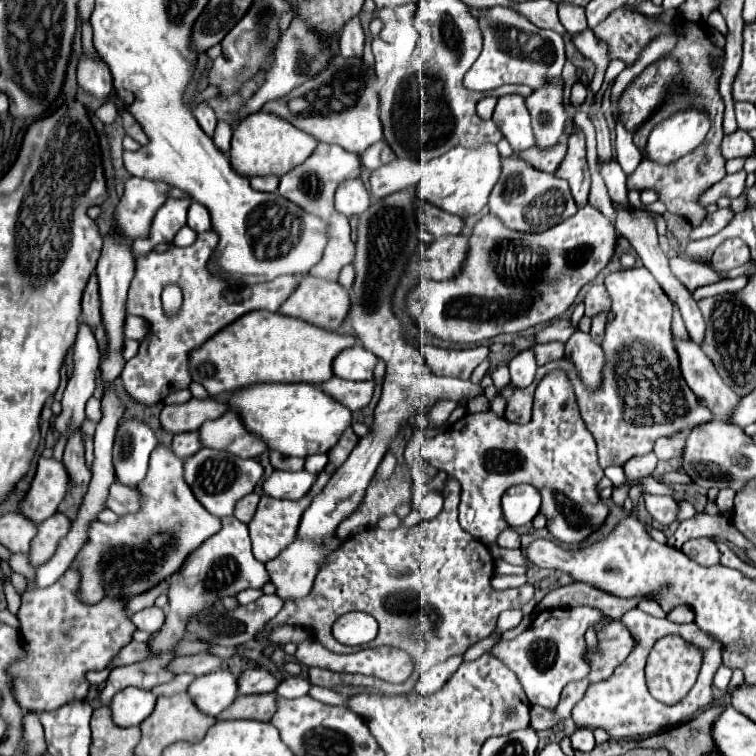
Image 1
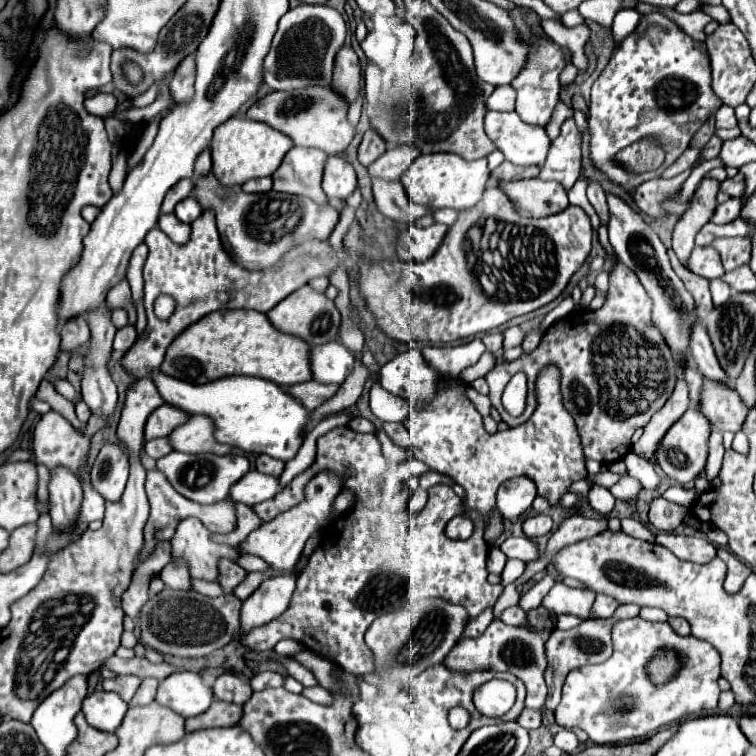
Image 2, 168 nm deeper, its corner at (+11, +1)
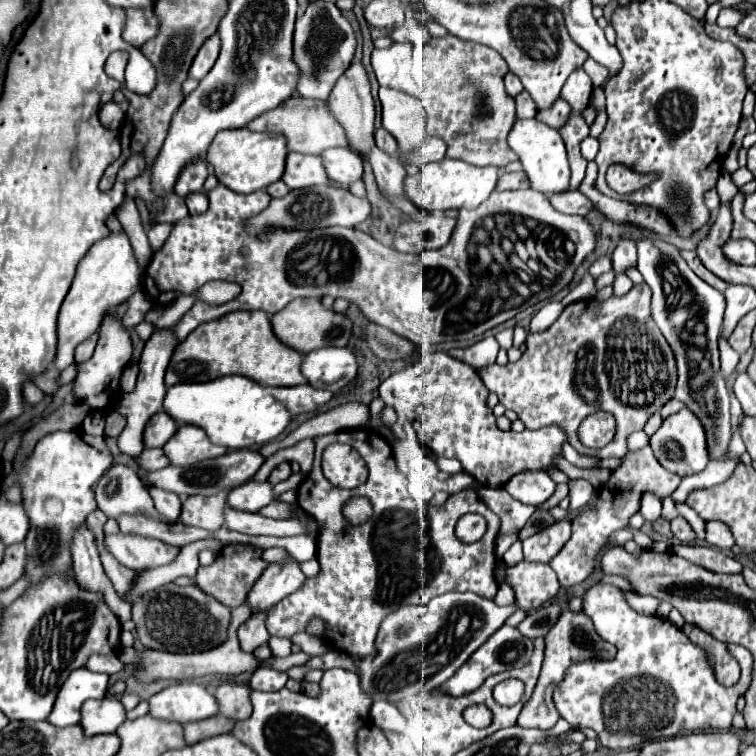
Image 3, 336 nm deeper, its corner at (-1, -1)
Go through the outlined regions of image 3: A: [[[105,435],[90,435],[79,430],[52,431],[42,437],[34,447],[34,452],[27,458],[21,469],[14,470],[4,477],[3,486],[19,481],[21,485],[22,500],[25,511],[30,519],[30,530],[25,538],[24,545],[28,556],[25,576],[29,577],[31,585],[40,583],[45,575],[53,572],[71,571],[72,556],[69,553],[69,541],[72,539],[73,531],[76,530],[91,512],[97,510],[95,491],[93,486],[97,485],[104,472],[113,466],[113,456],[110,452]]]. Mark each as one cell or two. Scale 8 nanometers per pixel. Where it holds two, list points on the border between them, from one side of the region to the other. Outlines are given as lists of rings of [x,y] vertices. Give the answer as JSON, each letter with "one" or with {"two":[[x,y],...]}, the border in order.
{"A":"one"}

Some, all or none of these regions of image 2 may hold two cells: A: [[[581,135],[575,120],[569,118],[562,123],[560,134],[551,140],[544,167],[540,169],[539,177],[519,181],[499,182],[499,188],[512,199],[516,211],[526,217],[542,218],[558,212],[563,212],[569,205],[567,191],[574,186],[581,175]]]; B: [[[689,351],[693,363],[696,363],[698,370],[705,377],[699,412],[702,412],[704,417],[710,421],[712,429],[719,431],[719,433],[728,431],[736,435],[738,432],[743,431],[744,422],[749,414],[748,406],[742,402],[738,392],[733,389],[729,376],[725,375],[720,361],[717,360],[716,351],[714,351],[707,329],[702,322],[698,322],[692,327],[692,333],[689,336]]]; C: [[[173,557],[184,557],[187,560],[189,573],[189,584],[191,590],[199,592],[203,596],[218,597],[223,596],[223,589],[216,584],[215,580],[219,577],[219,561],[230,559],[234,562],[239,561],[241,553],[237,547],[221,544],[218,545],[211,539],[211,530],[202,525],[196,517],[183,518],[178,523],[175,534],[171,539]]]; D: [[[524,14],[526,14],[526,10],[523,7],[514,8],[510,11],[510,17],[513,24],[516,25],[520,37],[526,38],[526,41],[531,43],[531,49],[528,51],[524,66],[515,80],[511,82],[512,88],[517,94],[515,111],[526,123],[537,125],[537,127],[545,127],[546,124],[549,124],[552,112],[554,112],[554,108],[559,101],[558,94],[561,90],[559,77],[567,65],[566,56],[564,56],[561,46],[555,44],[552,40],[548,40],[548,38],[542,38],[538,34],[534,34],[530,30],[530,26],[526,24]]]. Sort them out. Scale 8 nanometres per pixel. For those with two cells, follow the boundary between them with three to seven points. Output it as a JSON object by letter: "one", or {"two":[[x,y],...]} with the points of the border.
{"A":{"two":[[539,177],[545,180],[554,180],[567,190]]},"B":{"two":[[705,379],[712,379],[731,386]]},"C":{"two":[[189,577],[192,576],[214,582]]},"D":"one"}

